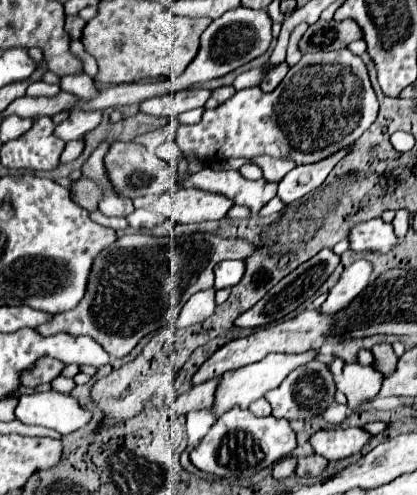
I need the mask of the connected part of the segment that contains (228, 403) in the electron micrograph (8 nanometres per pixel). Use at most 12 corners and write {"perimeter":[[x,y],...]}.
{"perimeter":[[271,353],[259,363],[229,371],[215,395],[217,415],[233,405],[247,409],[293,369],[313,361]]}

